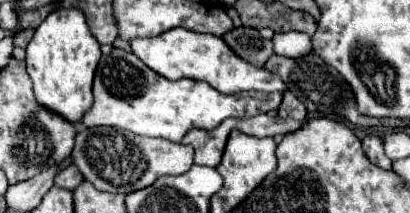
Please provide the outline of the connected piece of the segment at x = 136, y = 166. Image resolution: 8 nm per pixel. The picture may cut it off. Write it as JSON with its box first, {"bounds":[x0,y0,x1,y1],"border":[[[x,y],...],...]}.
{"bounds":[72,127,194,193],"border":[[[112,127],[82,129],[76,133],[76,145],[72,161],[80,169],[86,181],[100,191],[110,193],[132,193],[152,185],[162,175],[182,175],[194,163],[194,149],[184,143],[170,143],[158,137],[138,137]]]}

